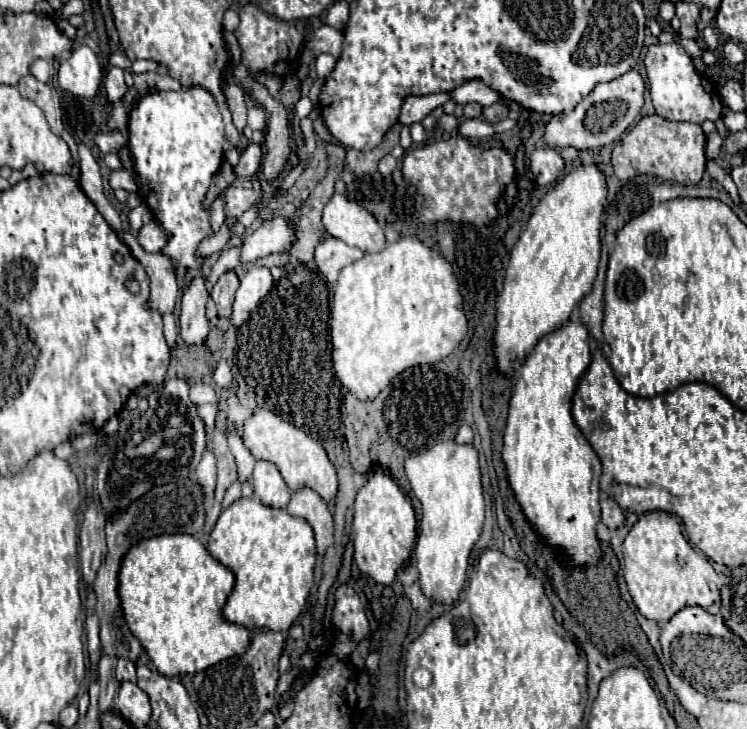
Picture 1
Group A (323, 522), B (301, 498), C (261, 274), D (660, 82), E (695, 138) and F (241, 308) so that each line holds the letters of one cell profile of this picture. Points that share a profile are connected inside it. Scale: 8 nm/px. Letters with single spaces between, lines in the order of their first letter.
A B
C F
D
E

